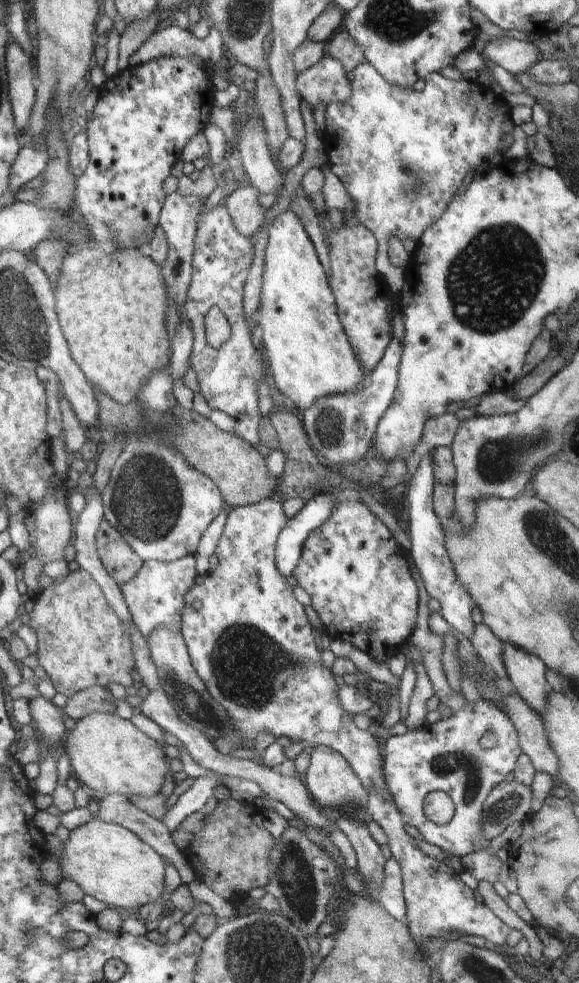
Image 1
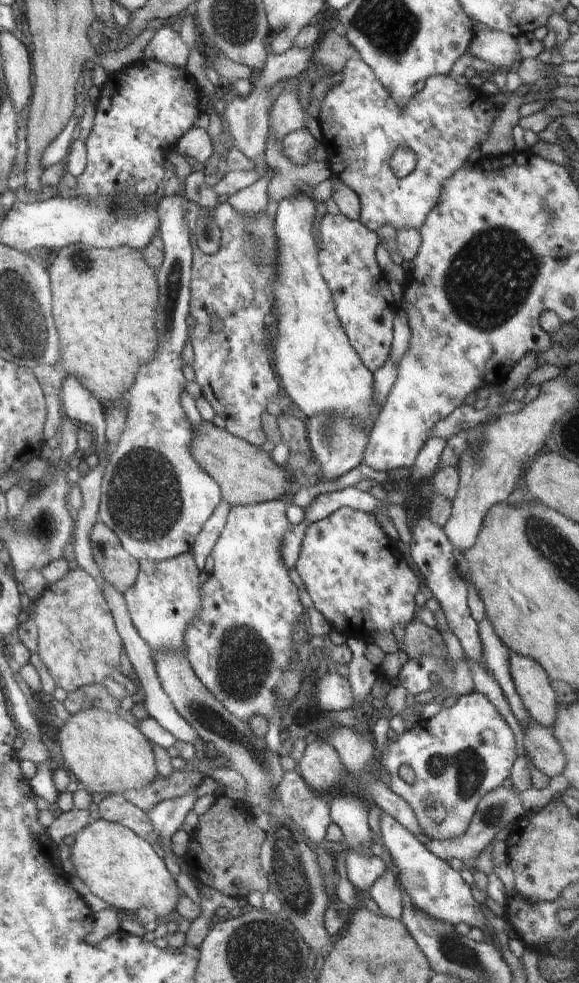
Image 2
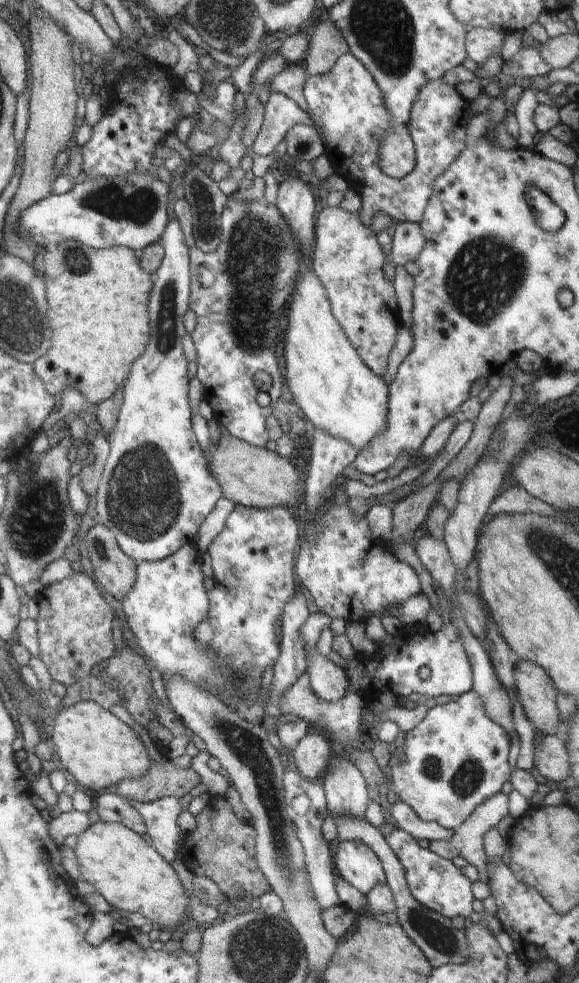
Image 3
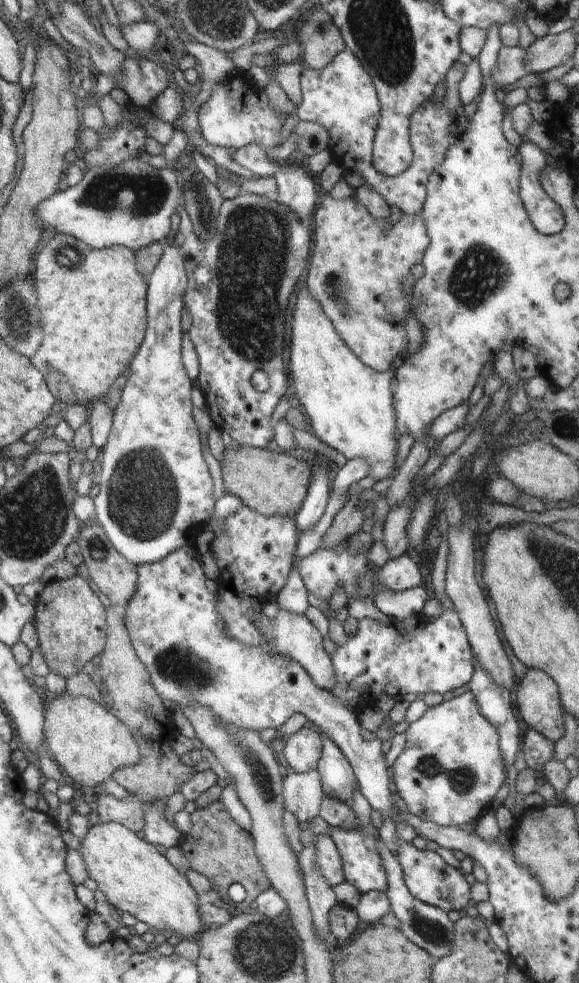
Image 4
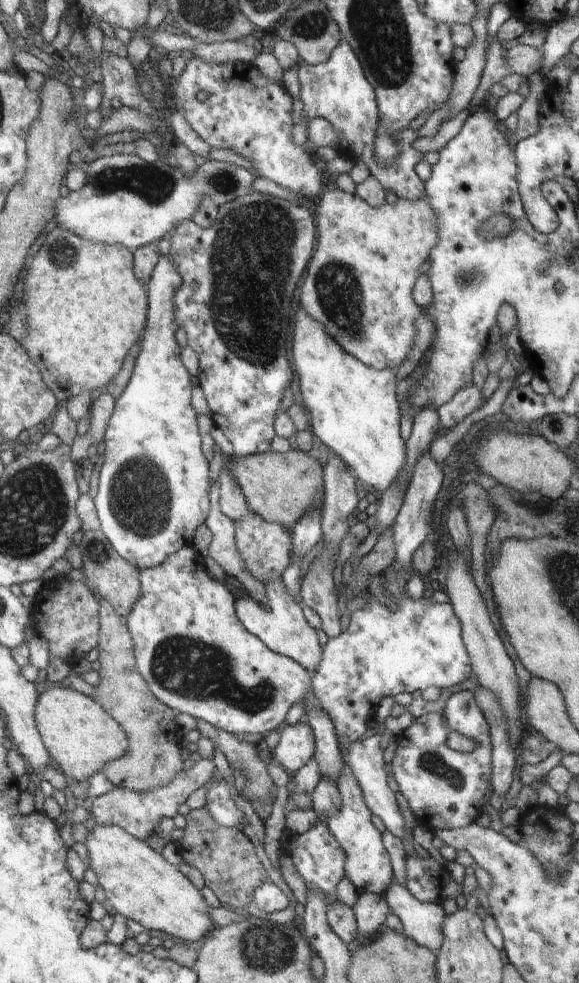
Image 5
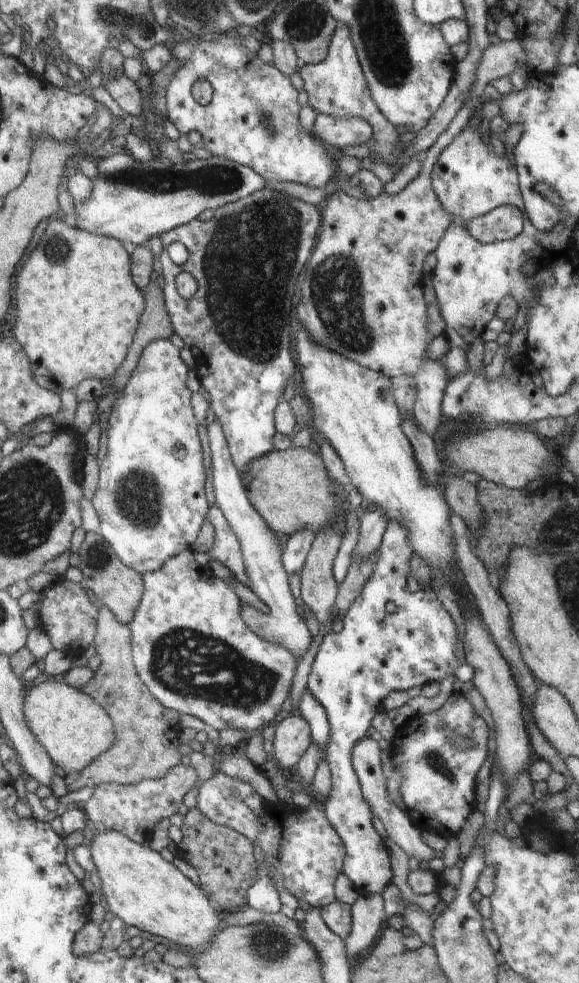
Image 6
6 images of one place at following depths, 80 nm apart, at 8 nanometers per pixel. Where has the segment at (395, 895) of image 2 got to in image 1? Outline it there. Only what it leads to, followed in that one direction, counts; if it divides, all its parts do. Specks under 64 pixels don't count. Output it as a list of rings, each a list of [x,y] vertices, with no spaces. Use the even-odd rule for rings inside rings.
[[[387,856],[385,862],[385,881],[374,896],[384,905],[384,909],[399,921],[406,921],[407,906],[403,897],[403,876],[398,860]]]

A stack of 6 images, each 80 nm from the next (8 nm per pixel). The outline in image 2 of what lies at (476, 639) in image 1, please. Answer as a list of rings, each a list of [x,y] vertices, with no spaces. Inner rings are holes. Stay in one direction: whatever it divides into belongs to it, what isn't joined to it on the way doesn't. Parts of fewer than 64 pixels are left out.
[[[484,619],[478,624],[478,636],[481,642],[481,657],[485,667],[493,674],[510,704],[512,712],[523,727],[526,721],[532,721],[526,714],[522,699],[515,689],[511,677],[509,658],[511,650],[498,638],[490,622]]]

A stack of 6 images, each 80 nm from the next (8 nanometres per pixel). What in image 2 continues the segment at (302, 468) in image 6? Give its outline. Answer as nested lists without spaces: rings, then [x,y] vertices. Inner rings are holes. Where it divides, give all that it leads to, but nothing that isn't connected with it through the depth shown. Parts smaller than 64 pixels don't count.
[[[205,421],[195,429],[195,440],[193,442],[192,454],[198,464],[217,483],[222,490],[223,501],[232,505],[257,505],[276,500],[278,496],[284,494],[284,488],[288,484],[286,474],[282,472],[282,467],[270,458],[270,453],[256,448],[256,445],[238,438],[226,429],[216,430],[212,426],[212,421]]]

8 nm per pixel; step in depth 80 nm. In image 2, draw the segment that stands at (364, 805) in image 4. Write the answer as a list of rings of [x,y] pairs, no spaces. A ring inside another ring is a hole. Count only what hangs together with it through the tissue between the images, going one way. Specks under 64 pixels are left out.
[[[346,851],[347,874],[350,882],[358,891],[368,889],[385,873],[385,862],[378,854],[364,854],[356,851]]]

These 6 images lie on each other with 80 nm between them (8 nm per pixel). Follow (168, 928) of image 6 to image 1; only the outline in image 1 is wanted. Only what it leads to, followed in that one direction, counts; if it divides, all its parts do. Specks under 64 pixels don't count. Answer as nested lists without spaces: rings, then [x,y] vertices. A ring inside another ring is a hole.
[[[92,818],[71,830],[61,847],[60,877],[76,882],[84,894],[94,896],[108,907],[132,910],[163,896],[168,863],[136,834],[120,825]]]

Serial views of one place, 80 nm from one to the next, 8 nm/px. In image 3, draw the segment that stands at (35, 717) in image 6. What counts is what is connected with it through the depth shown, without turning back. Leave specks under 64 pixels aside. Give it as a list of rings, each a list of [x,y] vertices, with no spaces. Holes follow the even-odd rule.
[[[80,701],[73,707],[66,708],[54,724],[53,741],[56,744],[55,758],[58,758],[64,766],[64,771],[74,780],[79,788],[87,791],[98,791],[129,779],[144,777],[151,768],[148,760],[148,752],[138,738],[138,733],[115,717],[111,711],[104,710],[99,703],[94,701]]]

